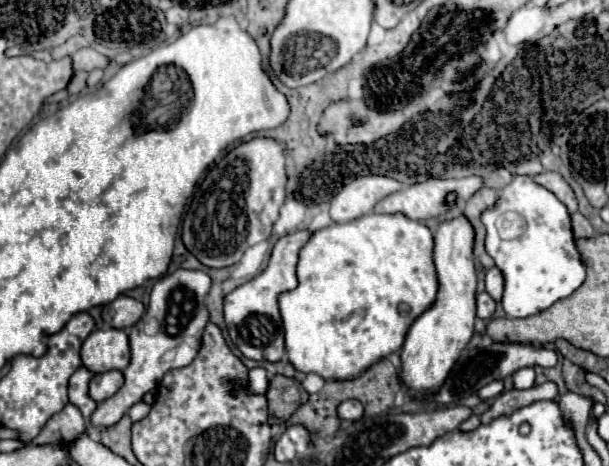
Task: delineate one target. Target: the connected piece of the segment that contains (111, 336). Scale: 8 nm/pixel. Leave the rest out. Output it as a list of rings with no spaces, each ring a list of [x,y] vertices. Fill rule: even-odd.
[[[96,329],[88,335],[88,339],[82,345],[82,363],[92,373],[104,373],[104,371],[124,371],[130,363],[130,347],[128,347],[128,335],[122,329]]]

